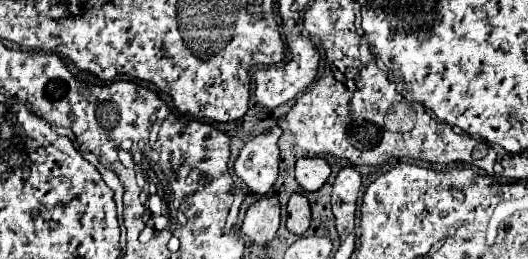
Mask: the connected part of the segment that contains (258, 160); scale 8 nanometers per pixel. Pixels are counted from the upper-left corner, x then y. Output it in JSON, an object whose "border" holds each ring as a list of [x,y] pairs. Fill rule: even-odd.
{"border":[[[274,126],[268,132],[252,138],[250,142],[244,144],[238,160],[234,162],[236,174],[258,196],[268,194],[278,178],[278,162],[280,162],[278,138],[280,134],[282,134],[282,128]]]}

